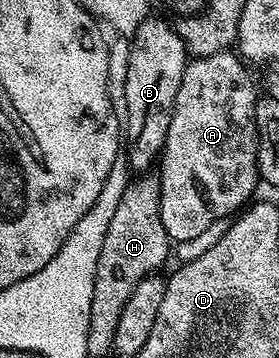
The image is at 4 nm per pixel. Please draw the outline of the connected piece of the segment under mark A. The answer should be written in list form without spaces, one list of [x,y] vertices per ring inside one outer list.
[[[222,50],[213,56],[192,57],[181,76],[177,104],[157,166],[161,224],[165,224],[172,243],[191,242],[214,222],[230,219],[252,201],[251,193],[255,185],[260,185],[255,123],[257,91],[246,69],[250,70],[238,53]]]

